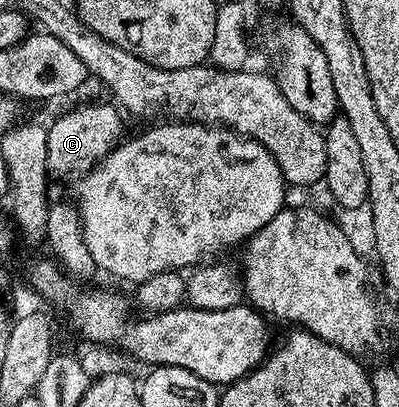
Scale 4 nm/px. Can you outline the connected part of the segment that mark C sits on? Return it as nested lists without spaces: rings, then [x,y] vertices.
[[[113,102],[96,103],[78,107],[60,116],[53,124],[47,126],[46,142],[48,143],[47,172],[51,175],[83,173],[93,169],[99,161],[111,151],[110,140],[121,142],[124,134],[124,123],[119,119],[121,110]]]

